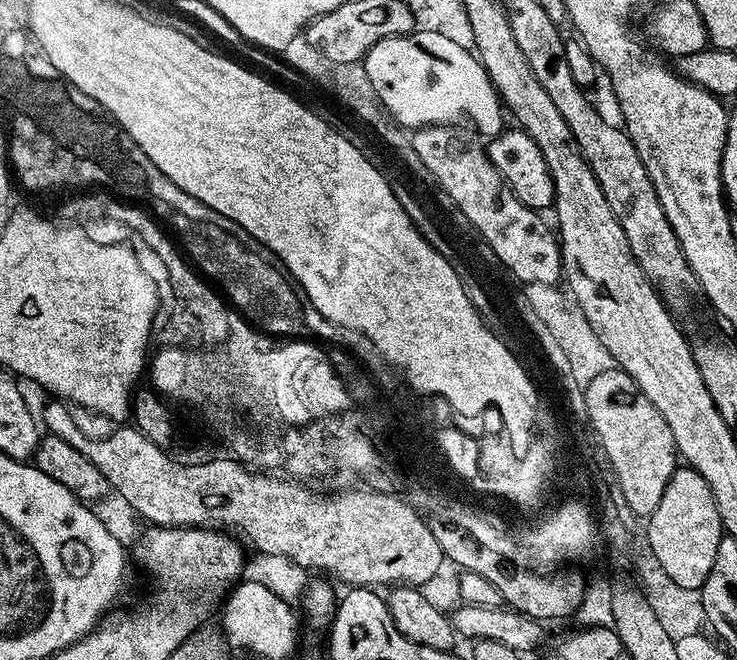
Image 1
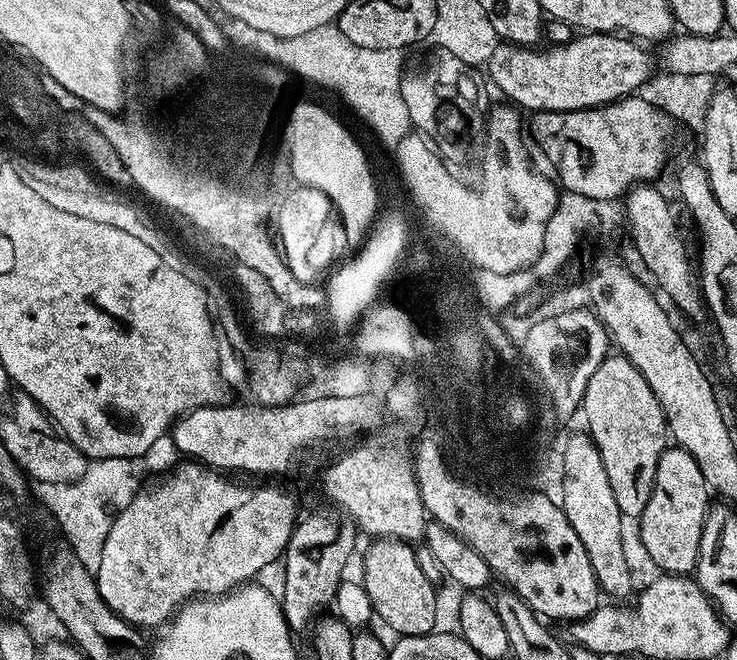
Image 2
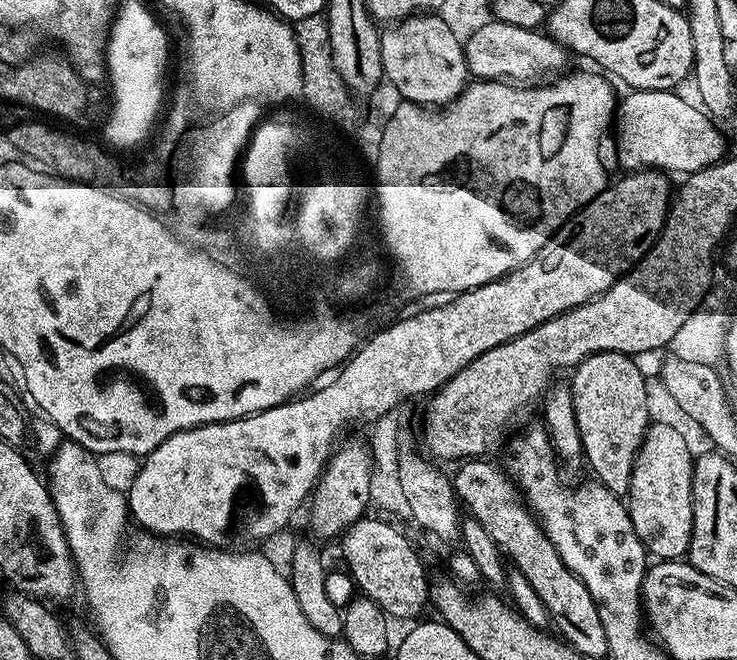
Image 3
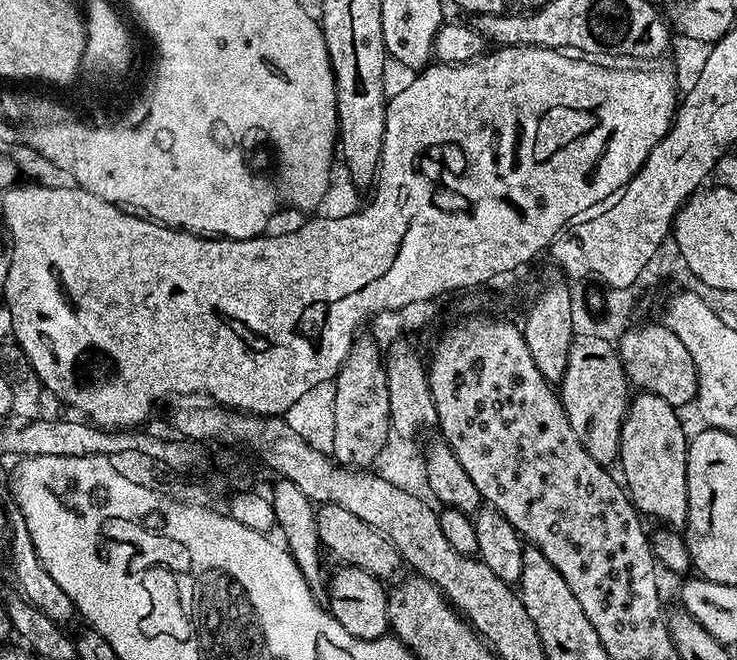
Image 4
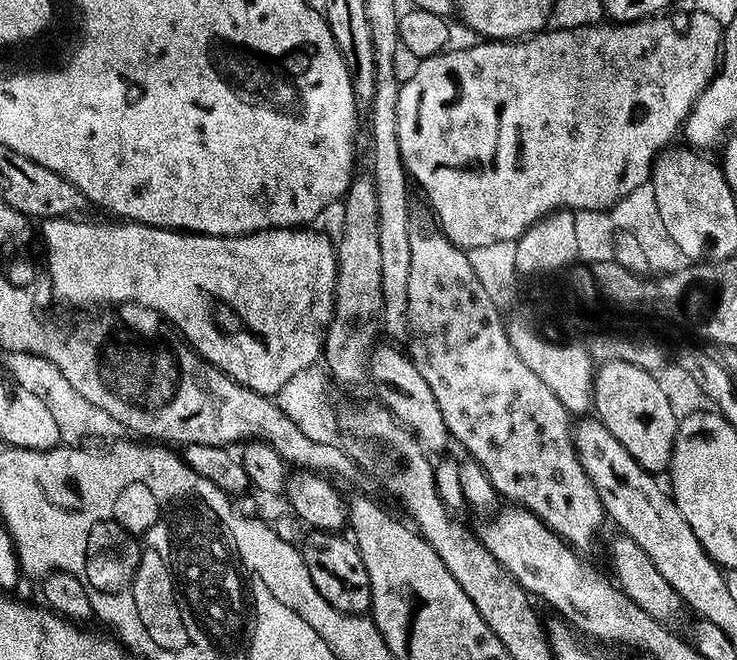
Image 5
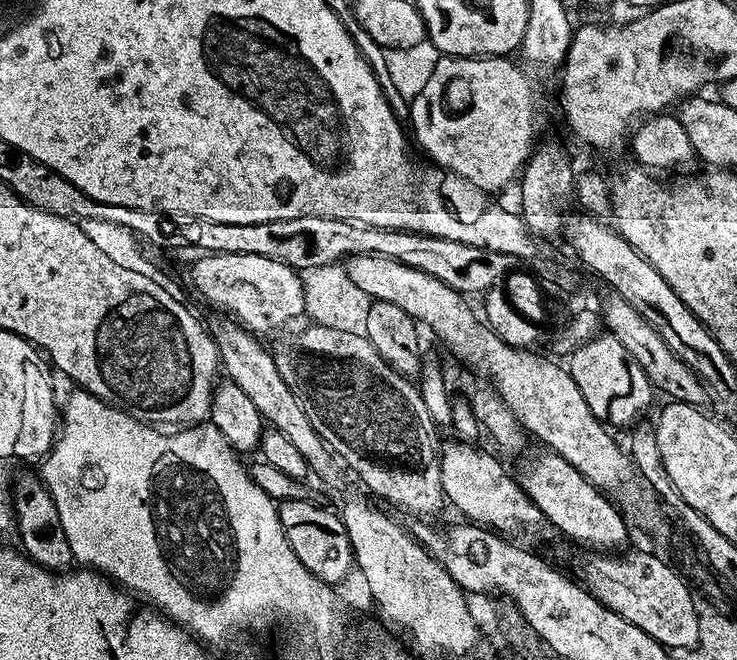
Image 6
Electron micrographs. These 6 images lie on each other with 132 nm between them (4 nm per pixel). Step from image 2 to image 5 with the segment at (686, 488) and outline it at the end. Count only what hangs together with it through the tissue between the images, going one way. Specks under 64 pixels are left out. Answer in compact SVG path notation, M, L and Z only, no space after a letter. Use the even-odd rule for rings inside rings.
M606 361L594 372L592 392L594 412L606 430L630 450L630 458L653 474L667 469L672 462L672 447L676 441L678 421L670 410L665 391L658 386L655 375L640 365L626 361Z

